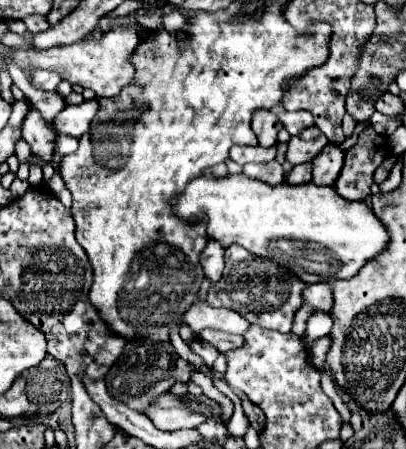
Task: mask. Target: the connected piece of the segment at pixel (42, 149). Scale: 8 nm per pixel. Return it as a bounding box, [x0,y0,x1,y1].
[22,100,56,162]

